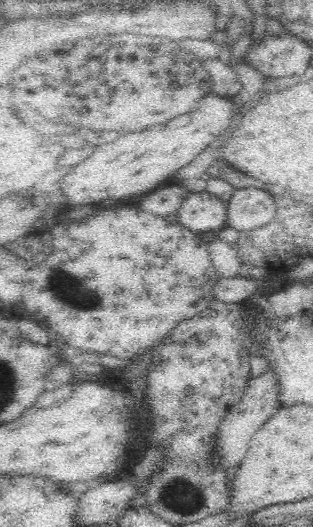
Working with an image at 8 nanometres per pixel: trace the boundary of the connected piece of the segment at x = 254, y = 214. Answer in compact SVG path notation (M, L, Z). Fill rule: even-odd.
M256 188L236 189L227 204L229 235L271 224L278 212L276 192Z

